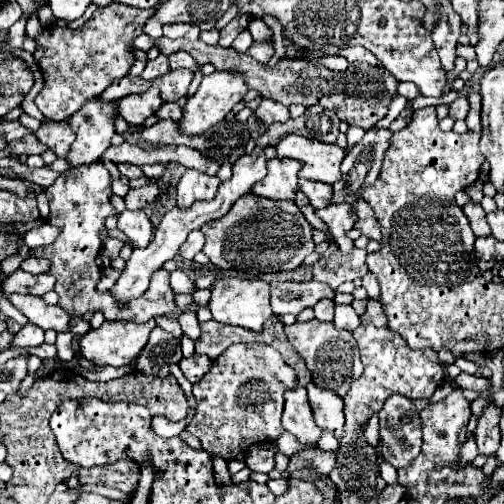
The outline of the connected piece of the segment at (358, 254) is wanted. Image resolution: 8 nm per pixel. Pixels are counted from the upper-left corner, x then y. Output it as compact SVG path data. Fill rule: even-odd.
M354 248L350 254L336 252L324 260L318 260L314 264L314 280L326 282L330 288L338 288L346 280L356 280L362 278L368 268L366 268L366 250Z

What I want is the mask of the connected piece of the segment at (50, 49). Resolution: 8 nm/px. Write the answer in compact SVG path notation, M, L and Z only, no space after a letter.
M112 2L98 8L90 20L80 28L72 30L68 26L44 26L40 36L36 36L34 58L44 74L44 88L36 96L36 106L46 120L68 120L88 98L102 94L116 78L128 74L134 64L134 40L144 32L146 20L156 12L130 8Z

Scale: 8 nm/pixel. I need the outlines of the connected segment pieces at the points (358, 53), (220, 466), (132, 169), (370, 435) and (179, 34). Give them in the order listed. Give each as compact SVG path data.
M350 46L350 48L344 48L342 52L338 52L338 56L344 56L348 62L364 62L364 64L372 64L372 66L380 66L380 62L370 54L366 52L366 48L362 46Z
M212 454L212 464L214 464L214 476L218 484L232 484L232 474L228 474L228 460Z
M126 162L124 164L118 164L118 170L128 180L134 180L134 178L140 178L142 176L142 168L140 166L134 166L134 164L126 164Z
M374 414L370 418L368 423L368 428L365 431L365 439L369 445L372 445L372 446L377 445L378 440L380 438L379 430L380 430L379 419L378 419L378 416Z
M166 24L164 26L164 36L170 40L176 40L176 38L198 40L198 34L200 34L200 30L194 24Z

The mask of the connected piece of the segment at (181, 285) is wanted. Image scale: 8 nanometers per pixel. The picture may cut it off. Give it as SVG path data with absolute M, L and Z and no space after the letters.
M174 270L174 272L170 272L170 286L172 286L174 292L184 292L184 294L194 292L194 284L192 284L192 280L190 280L182 270Z

